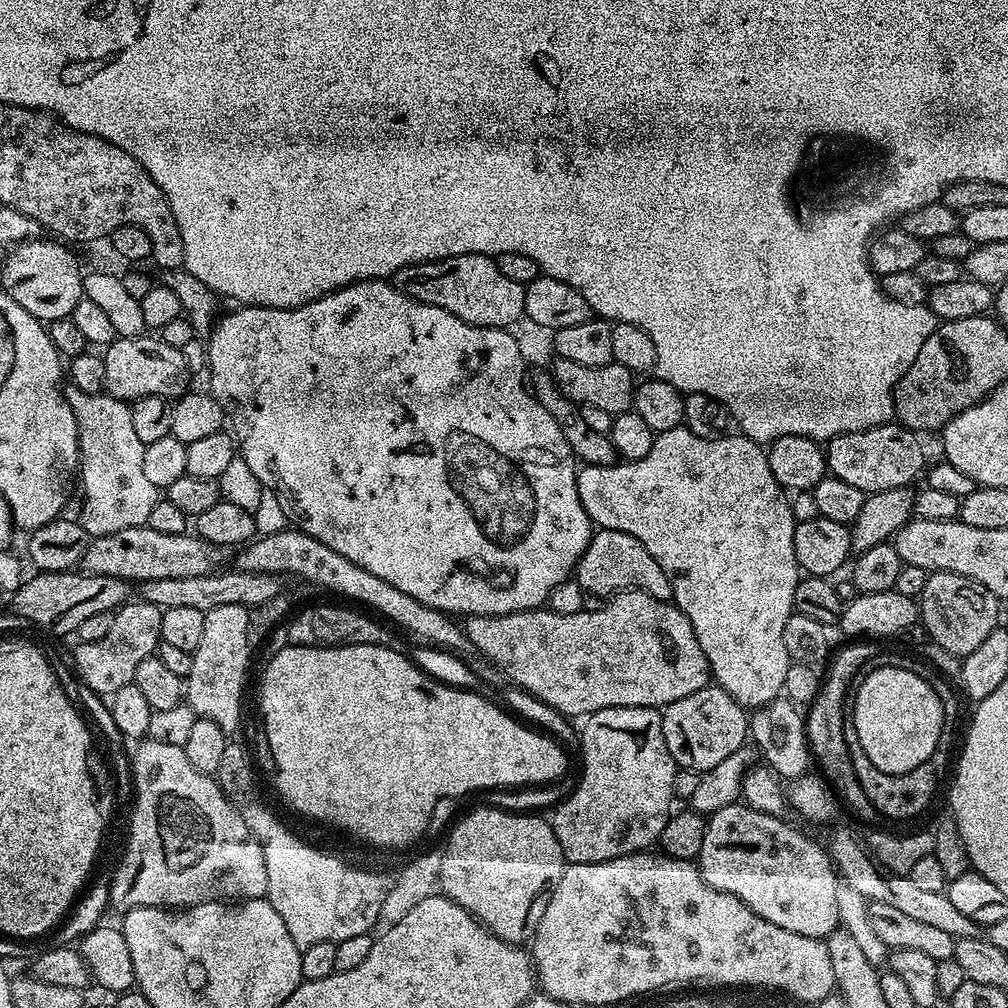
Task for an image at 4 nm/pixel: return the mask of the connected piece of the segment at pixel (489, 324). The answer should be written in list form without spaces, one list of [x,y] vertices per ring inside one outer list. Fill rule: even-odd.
[[[462,254],[441,260],[427,260],[421,264],[402,266],[402,270],[398,270],[395,274],[394,283],[402,294],[423,304],[450,310],[450,314],[462,318],[462,322],[470,322],[479,328],[511,329],[512,323],[524,316],[524,285],[514,282],[511,278],[506,278],[506,274],[502,274],[502,270],[498,270],[495,259],[490,256]]]

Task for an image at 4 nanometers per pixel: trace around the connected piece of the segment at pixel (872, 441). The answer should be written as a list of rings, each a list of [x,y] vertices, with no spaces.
[[[889,422],[882,426],[874,426],[870,430],[858,430],[850,434],[838,434],[833,440],[827,441],[826,455],[828,458],[828,471],[833,476],[842,478],[842,482],[850,482],[850,486],[858,486],[865,494],[894,490],[895,488],[909,487],[916,475],[923,473],[924,448],[920,445],[921,437],[910,428],[905,428],[899,422]]]

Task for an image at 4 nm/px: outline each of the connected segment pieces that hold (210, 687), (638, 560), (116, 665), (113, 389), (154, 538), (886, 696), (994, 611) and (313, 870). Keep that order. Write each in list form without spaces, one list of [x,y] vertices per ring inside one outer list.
[[[218,606],[218,610],[205,612],[206,623],[202,629],[202,642],[192,654],[190,674],[186,677],[186,703],[192,711],[202,720],[214,722],[225,734],[240,724],[240,707],[244,704],[244,683],[248,680],[248,640],[250,629],[248,627],[249,609],[242,606]]]
[[[601,528],[593,531],[592,540],[586,546],[582,558],[576,564],[574,580],[577,580],[592,596],[611,598],[618,592],[635,590],[645,592],[659,600],[672,600],[670,578],[666,578],[666,570],[654,562],[654,554],[625,532]]]
[[[137,599],[121,606],[116,612],[114,626],[106,638],[98,642],[77,643],[72,660],[76,663],[76,672],[80,680],[92,692],[103,698],[111,698],[122,686],[133,683],[138,672],[138,665],[146,658],[157,655],[160,646],[160,627],[162,626],[162,609],[150,602]]]
[[[145,334],[126,338],[121,336],[103,349],[106,366],[104,392],[125,402],[147,396],[168,396],[171,388],[180,384],[180,375],[185,375],[184,354],[179,347],[159,340],[159,335]]]
[[[149,528],[118,530],[118,534],[95,537],[89,543],[82,561],[83,571],[91,576],[109,576],[129,582],[143,582],[158,578],[198,578],[217,571],[226,556],[225,549],[206,542],[195,534],[158,534]]]
[[[900,668],[869,671],[859,681],[850,704],[850,723],[858,734],[858,742],[862,742],[862,750],[866,750],[866,758],[870,758],[870,762],[874,762],[878,770],[886,770],[886,774],[906,774],[929,763],[944,736],[943,720],[942,702],[938,694],[934,694],[931,686],[917,674]]]
[[[933,572],[918,597],[918,620],[928,636],[944,652],[963,658],[976,649],[1001,623],[1001,601],[986,586],[953,572]]]
[[[260,804],[243,805],[242,815],[250,834],[262,846],[268,879],[266,899],[274,906],[274,910],[278,910],[282,922],[286,922],[286,930],[290,930],[290,938],[294,938],[301,950],[314,946],[314,942],[337,945],[346,938],[354,938],[354,934],[373,931],[372,927],[380,920],[383,899],[390,887],[388,880],[384,881],[378,873],[367,872],[364,868],[352,869],[346,861],[299,840],[270,809]]]

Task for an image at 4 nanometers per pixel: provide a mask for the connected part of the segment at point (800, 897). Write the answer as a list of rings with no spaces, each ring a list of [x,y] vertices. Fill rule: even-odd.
[[[743,802],[722,806],[722,810],[707,817],[698,867],[704,881],[714,886],[714,890],[734,894],[734,898],[749,904],[762,918],[766,918],[766,922],[774,922],[774,926],[782,926],[782,930],[790,930],[806,938],[824,940],[834,929],[841,927],[837,901],[838,873],[825,849],[823,852],[810,837],[803,836],[786,821],[754,810]]]

